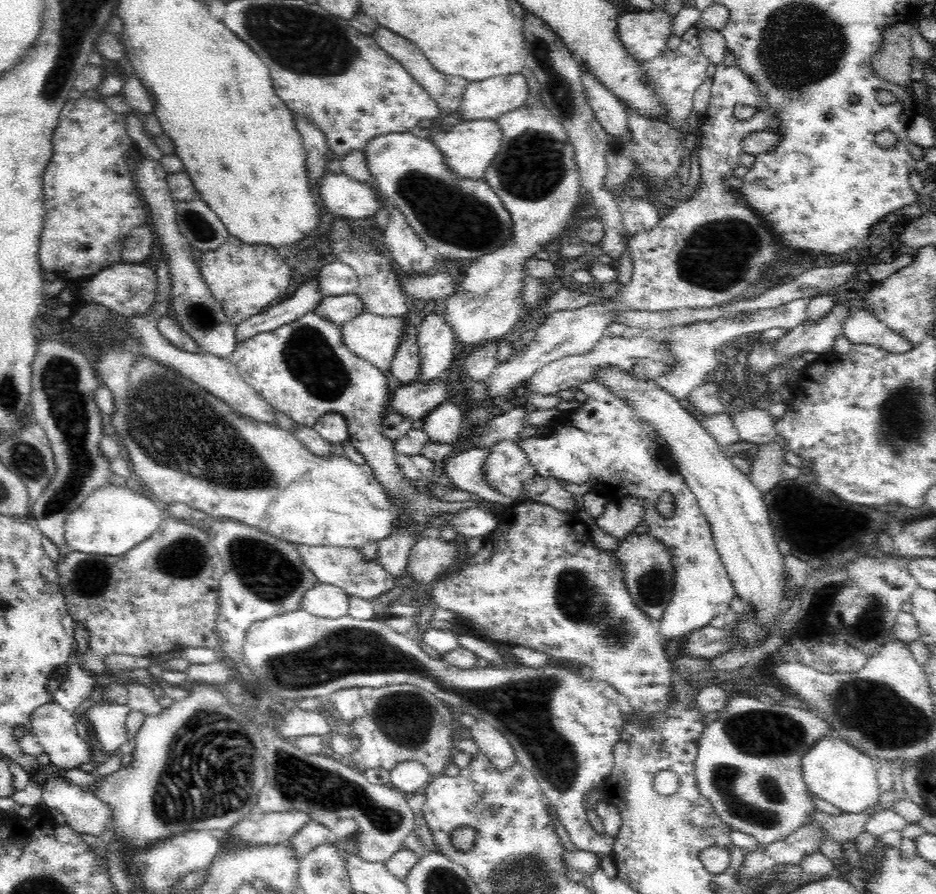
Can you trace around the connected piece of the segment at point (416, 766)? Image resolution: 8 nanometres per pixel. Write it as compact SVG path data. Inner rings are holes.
M415 760L399 762L390 772L390 784L408 796L418 796L435 776Z

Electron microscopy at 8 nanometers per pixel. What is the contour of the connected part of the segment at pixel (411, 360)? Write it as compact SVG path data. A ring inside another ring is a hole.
M406 320L403 329L402 342L398 345L398 352L391 364L391 372L402 385L408 386L418 383L421 356L416 338L418 327Z

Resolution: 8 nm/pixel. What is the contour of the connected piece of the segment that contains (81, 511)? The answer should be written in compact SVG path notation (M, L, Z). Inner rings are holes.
M111 485L92 492L84 502L75 508L65 520L65 539L72 551L86 554L106 554L120 556L148 540L164 519L164 508L158 502L152 502L148 494L139 494ZM148 496L148 498L146 498Z

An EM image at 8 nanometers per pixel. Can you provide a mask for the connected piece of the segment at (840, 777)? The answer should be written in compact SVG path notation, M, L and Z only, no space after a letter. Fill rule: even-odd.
M822 738L804 753L801 763L803 779L811 794L834 804L842 812L862 814L878 803L881 796L877 779L877 772L880 768L878 760L854 750L846 742Z

